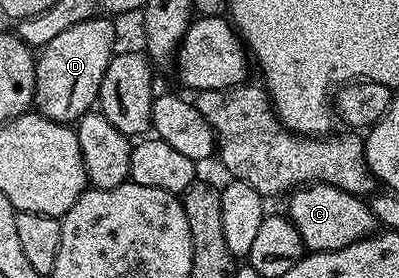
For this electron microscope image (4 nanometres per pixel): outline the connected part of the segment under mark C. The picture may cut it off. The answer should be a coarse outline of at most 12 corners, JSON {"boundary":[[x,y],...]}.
{"boundary":[[312,182],[286,217],[308,251],[349,248],[377,223],[360,195]]}

